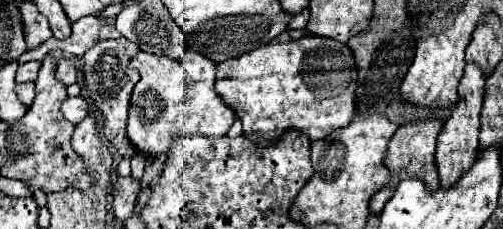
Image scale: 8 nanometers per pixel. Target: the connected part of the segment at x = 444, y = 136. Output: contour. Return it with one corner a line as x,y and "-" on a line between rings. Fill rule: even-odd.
469,62
465,66
465,72
459,82
459,102
453,106
451,118
445,122
437,136
437,154
435,154
435,164
439,170
441,186
451,186
457,182
461,176
461,170
469,168
469,162
475,158
477,148
479,148
479,112
483,104
483,86
485,86
485,74
479,64

